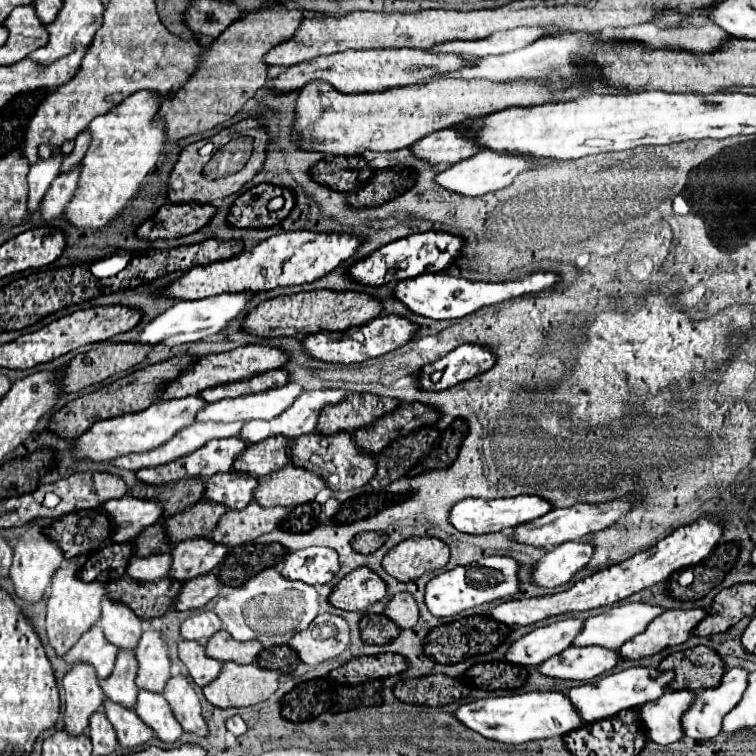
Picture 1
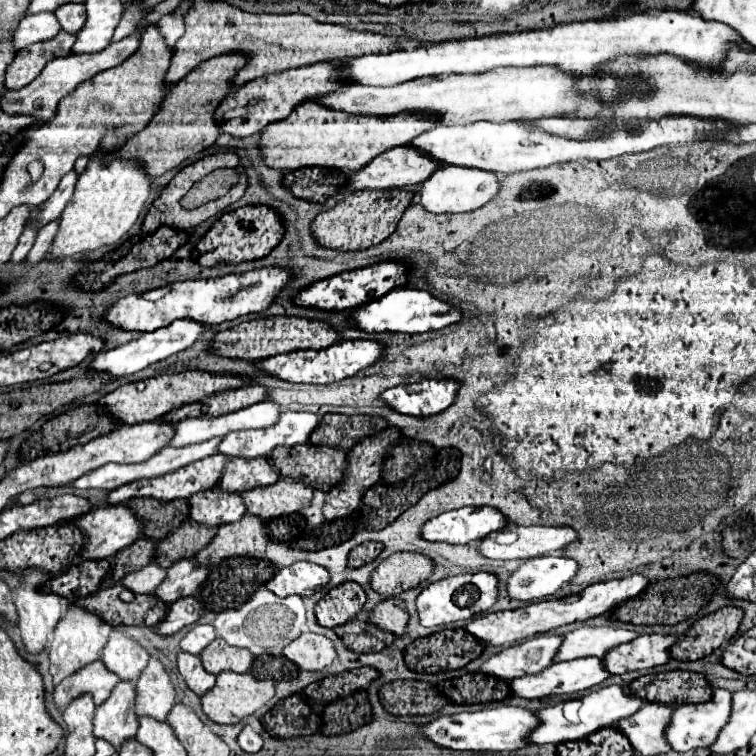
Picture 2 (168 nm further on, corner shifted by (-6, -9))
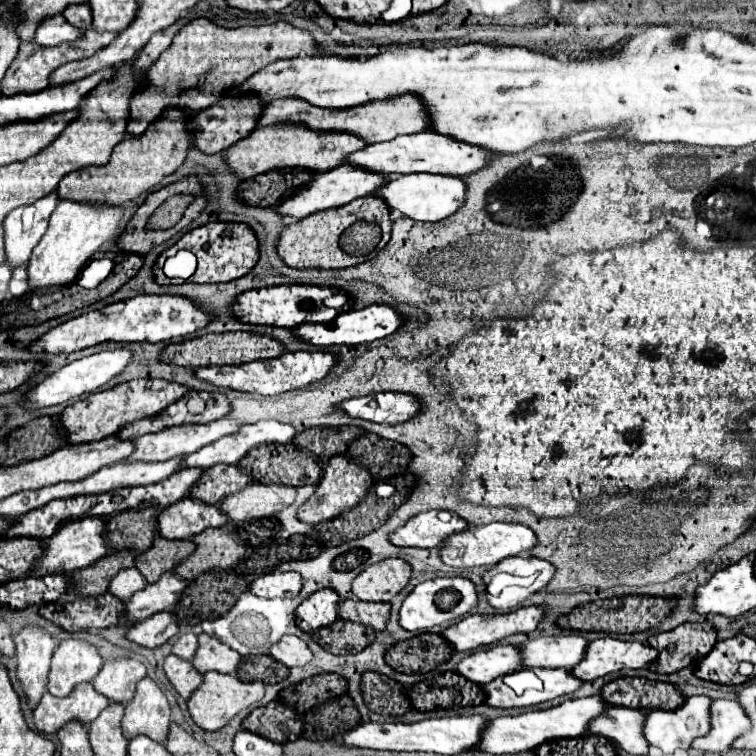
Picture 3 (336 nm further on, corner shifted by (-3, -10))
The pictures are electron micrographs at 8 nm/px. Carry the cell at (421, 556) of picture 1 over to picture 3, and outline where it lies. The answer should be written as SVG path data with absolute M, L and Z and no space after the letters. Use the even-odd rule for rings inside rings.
M386 559L366 567L352 581L352 593L360 601L390 601L406 587L410 575L412 567L404 559Z

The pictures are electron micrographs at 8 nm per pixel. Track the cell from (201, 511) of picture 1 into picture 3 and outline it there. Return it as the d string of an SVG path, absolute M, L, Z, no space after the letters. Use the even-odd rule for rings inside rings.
M156 537L148 551L136 555L134 567L144 575L148 583L156 583L164 573L182 563L190 553L194 553L192 541L168 541L164 537Z

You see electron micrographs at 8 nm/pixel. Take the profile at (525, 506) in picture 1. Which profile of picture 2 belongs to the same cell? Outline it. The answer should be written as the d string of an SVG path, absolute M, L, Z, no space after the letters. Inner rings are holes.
M465 506L459 510L451 510L439 514L429 520L421 534L431 542L447 542L447 544L471 544L493 530L503 530L509 526L509 520L491 506Z

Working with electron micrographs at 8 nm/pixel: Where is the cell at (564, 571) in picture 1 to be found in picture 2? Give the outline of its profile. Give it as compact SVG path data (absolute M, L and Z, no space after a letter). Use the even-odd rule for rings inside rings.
M541 556L523 562L509 578L507 590L511 598L533 602L545 600L571 582L579 564L567 556Z

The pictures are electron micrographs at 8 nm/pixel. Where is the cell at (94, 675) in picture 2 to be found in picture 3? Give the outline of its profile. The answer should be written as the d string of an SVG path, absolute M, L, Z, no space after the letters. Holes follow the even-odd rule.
M82 683L72 691L72 695L62 699L46 693L34 709L34 723L42 733L58 733L70 721L90 725L106 707L106 697L96 693L92 683Z

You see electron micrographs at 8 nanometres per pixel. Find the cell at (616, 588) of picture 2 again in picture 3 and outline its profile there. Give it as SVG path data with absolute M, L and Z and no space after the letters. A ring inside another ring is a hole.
M520 607L500 615L468 615L444 629L440 635L456 651L472 651L496 643L514 633L534 631L542 619L540 607Z

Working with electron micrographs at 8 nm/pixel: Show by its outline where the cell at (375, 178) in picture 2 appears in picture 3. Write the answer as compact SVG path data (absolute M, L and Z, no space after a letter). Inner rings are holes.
M340 165L334 167L332 171L326 173L318 173L314 175L314 179L310 179L310 183L298 191L294 191L294 195L290 195L288 199L284 199L278 207L276 213L284 215L284 217L294 217L294 219L304 219L310 213L318 213L324 209L332 209L332 207L340 207L346 205L358 197L370 195L372 191L376 191L388 177L386 175L374 175L370 171L362 171L358 167L350 167L350 165Z

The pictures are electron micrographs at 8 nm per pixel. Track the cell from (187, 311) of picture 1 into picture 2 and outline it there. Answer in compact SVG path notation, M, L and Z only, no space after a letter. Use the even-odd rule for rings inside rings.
M181 318L177 322L171 322L169 326L163 326L161 330L153 330L149 334L143 334L137 340L131 340L129 344L123 344L119 348L113 350L105 350L95 354L89 370L97 370L97 372L109 372L113 378L121 378L133 372L139 372L159 360L169 358L171 354L177 354L181 350L187 350L189 346L193 346L205 332L209 330L209 326L201 326L201 322L191 322L191 318Z

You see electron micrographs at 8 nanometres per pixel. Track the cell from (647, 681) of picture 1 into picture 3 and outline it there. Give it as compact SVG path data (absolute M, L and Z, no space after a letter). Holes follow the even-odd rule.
M592 695L586 699L570 699L550 709L540 711L526 711L516 717L496 717L486 723L486 731L482 731L482 743L478 743L478 751L492 753L492 755L504 755L504 753L522 753L536 749L538 745L552 741L552 739L566 739L566 737L580 737L586 733L588 723L594 719L594 715L602 715L606 711L606 703L600 699L600 695Z

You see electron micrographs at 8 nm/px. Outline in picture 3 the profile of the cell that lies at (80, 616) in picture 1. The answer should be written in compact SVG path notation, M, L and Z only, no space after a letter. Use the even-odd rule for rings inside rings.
M64 639L54 651L48 691L54 697L70 695L78 683L90 683L102 669L102 659L94 645L78 639Z

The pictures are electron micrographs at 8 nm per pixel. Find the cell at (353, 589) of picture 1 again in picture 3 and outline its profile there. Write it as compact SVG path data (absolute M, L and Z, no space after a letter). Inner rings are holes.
M322 589L312 593L296 607L298 629L312 633L324 625L334 623L338 617L338 605L340 605L340 597L336 595L336 591Z

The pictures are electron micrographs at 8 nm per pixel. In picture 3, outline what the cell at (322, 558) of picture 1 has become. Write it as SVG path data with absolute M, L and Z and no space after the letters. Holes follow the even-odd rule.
M272 571L252 581L250 593L256 597L296 597L302 589L302 577L294 571Z

